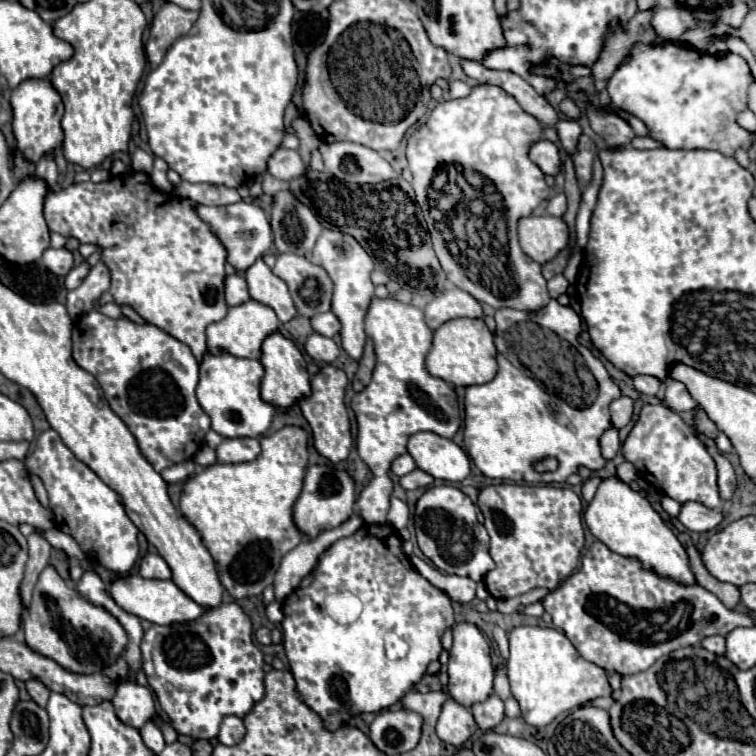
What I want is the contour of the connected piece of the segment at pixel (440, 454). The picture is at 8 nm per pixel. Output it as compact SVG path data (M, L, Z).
M417 432L409 438L407 450L415 458L417 468L433 478L461 482L471 474L469 456L453 440L431 432Z

